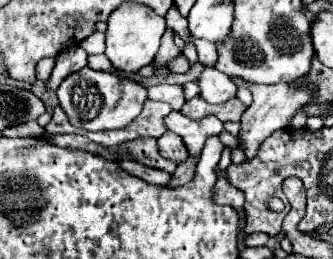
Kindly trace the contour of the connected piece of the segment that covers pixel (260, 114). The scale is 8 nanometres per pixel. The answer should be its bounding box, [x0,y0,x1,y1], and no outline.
[233,77,311,159]

